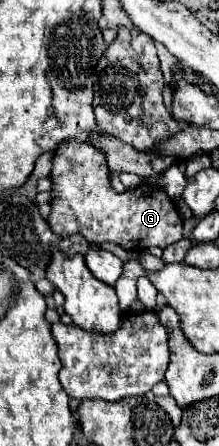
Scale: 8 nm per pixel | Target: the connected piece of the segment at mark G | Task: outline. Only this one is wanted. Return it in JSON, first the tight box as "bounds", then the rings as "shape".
{"bounds":[48,141,184,251],"shape":[[[60,141],[52,155],[52,201],[48,225],[54,233],[62,237],[80,233],[88,241],[110,241],[130,251],[142,251],[152,245],[164,249],[182,239],[184,223],[162,187],[140,185],[136,189],[116,193],[110,185],[110,169],[104,153],[90,143]]]}

